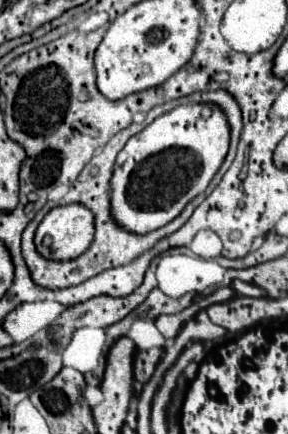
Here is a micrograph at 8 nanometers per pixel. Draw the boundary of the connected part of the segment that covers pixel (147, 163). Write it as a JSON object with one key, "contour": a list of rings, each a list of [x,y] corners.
{"contour":[[[189,103],[175,107],[169,113],[163,113],[157,117],[153,123],[149,123],[141,133],[133,135],[125,147],[119,151],[111,175],[111,203],[119,201],[117,211],[113,211],[115,223],[123,231],[135,233],[135,235],[145,235],[147,231],[155,231],[169,221],[173,221],[185,205],[203,193],[213,179],[213,175],[219,171],[225,155],[229,149],[229,123],[225,113],[211,103]]]}

